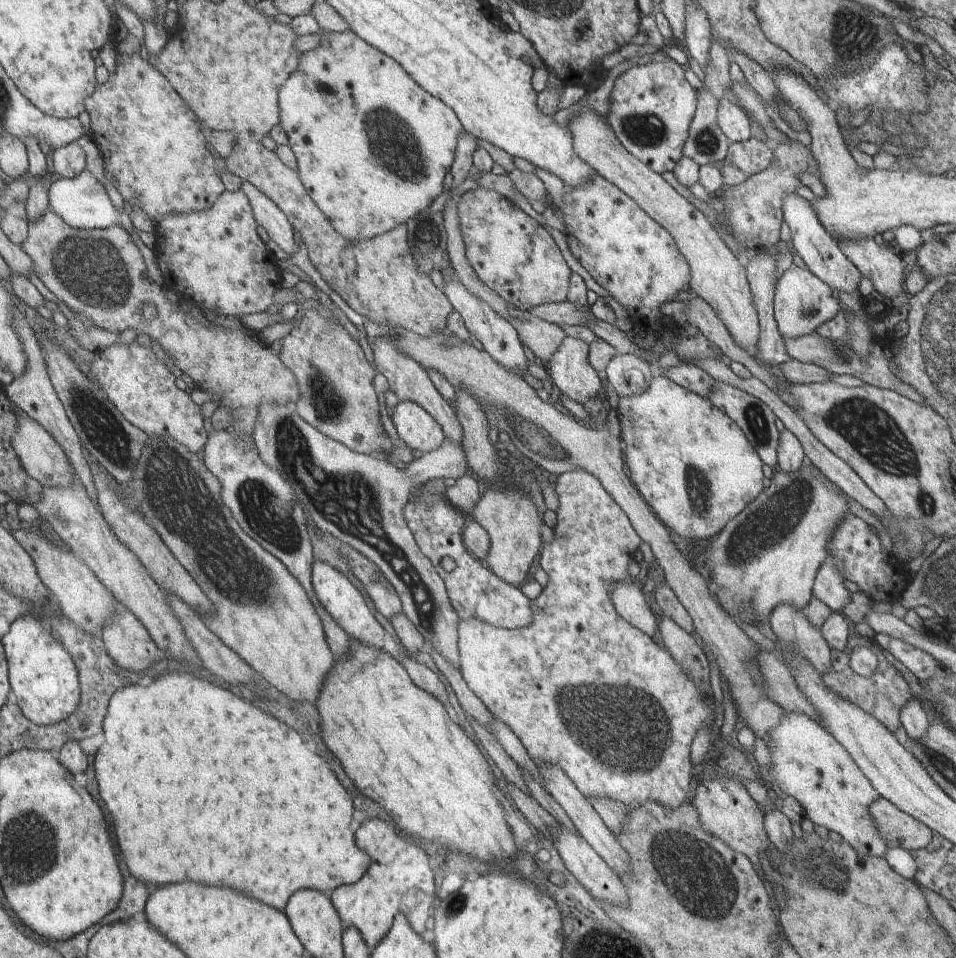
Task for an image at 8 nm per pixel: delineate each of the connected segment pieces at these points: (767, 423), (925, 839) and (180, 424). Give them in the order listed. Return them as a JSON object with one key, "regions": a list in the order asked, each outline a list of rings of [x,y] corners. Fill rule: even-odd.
{"regions":[[[[715,380],[707,396],[712,404],[716,405],[718,409],[738,424],[753,448],[757,449],[758,457],[761,457],[765,464],[777,470],[778,428],[776,428],[776,422],[774,422],[773,410],[764,401],[760,404],[758,398],[754,398],[749,393],[719,380]]],[[[880,797],[870,806],[870,813],[887,847],[901,847],[910,852],[927,848],[932,830],[916,818]]],[[[116,342],[98,354],[91,366],[92,370],[87,372],[99,383],[100,390],[105,392],[120,414],[146,436],[169,435],[194,453],[205,448],[209,434],[204,428],[201,406],[192,401],[188,391],[178,390],[172,370],[151,348],[144,348],[136,342]]]]}

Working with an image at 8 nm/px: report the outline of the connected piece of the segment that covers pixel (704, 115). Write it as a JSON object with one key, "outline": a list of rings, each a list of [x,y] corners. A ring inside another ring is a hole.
{"outline":[[[706,88],[699,90],[698,109],[689,127],[689,141],[685,156],[699,166],[706,164],[722,165],[727,162],[729,138],[722,133],[717,120],[720,100]]]}

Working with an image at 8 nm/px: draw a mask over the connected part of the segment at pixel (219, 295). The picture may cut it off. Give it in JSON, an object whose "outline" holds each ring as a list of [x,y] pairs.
{"outline":[[[225,191],[211,208],[190,213],[169,213],[156,224],[157,241],[164,242],[162,250],[176,254],[172,260],[174,278],[184,276],[184,282],[172,284],[172,290],[194,302],[206,302],[216,310],[237,321],[240,316],[264,313],[274,302],[274,292],[282,278],[278,262],[256,232],[256,222],[245,193]]]}

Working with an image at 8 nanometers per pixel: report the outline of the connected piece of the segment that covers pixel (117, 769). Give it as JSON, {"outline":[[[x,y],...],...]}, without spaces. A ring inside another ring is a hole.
{"outline":[[[171,665],[166,667],[163,673],[152,674],[136,685],[118,689],[110,698],[102,729],[105,740],[94,760],[96,782],[100,796],[106,804],[106,810],[112,816],[114,834],[118,836],[118,846],[122,848],[122,854],[126,858],[132,876],[136,876],[138,880],[148,884],[194,880],[212,886],[232,886],[246,892],[248,896],[266,900],[266,904],[274,904],[274,908],[284,910],[288,898],[302,886],[304,890],[312,888],[320,890],[322,894],[324,892],[330,894],[335,888],[356,884],[369,870],[372,860],[366,852],[362,852],[362,848],[358,848],[354,832],[350,830],[350,820],[354,812],[352,796],[344,790],[344,786],[338,782],[336,774],[328,768],[328,764],[302,742],[296,730],[286,726],[266,710],[254,706],[252,702],[236,696],[234,692],[204,680],[197,670]]]}

